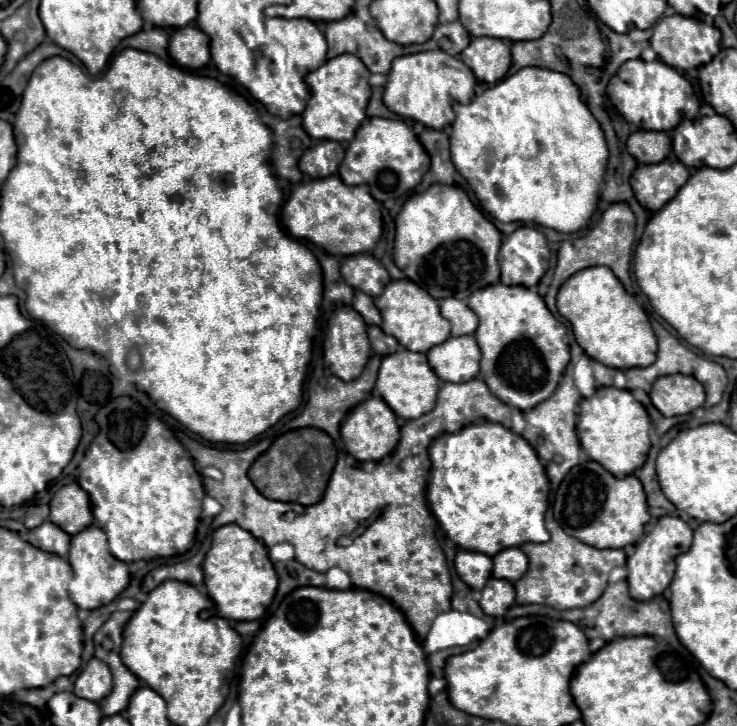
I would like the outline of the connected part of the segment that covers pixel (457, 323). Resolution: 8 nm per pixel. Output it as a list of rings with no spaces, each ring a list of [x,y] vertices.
[[[444,298],[440,302],[440,314],[450,322],[454,336],[474,334],[474,330],[478,326],[476,314],[472,314],[468,304],[458,298]]]

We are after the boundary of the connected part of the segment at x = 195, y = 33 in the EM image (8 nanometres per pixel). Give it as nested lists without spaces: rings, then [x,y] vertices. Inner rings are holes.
[[[184,26],[178,28],[170,36],[168,52],[176,64],[188,70],[198,70],[208,64],[210,60],[210,38],[196,26]]]

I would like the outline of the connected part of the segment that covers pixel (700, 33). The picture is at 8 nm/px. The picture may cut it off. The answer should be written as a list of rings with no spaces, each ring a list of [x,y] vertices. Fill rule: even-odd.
[[[680,14],[664,16],[652,28],[650,46],[656,50],[660,60],[666,62],[668,66],[676,70],[692,70],[692,68],[708,64],[720,52],[720,30],[706,26],[704,22],[696,18],[686,18]],[[714,38],[716,38],[716,44],[714,44]]]

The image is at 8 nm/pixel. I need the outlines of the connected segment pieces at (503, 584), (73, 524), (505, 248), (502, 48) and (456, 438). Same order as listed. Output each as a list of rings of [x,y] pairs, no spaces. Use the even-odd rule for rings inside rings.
[[[490,578],[484,586],[484,590],[480,592],[480,606],[488,616],[494,618],[502,618],[506,614],[506,610],[514,604],[516,592],[514,592],[514,584],[508,580],[500,580],[500,578]]]
[[[78,484],[62,486],[50,500],[50,520],[68,534],[78,534],[94,522],[88,494]]]
[[[522,226],[502,242],[498,262],[502,268],[500,282],[505,285],[534,288],[548,270],[550,248],[544,234],[536,228]]]
[[[472,38],[460,60],[476,74],[480,82],[496,84],[510,68],[510,46],[500,38]]]
[[[494,422],[470,424],[460,432],[444,434],[434,440],[430,446],[430,460],[432,476],[428,484],[428,506],[444,528],[446,536],[460,548],[494,556],[502,548],[550,540],[544,526],[544,512],[548,508],[548,476],[536,450],[532,450],[522,436]]]

